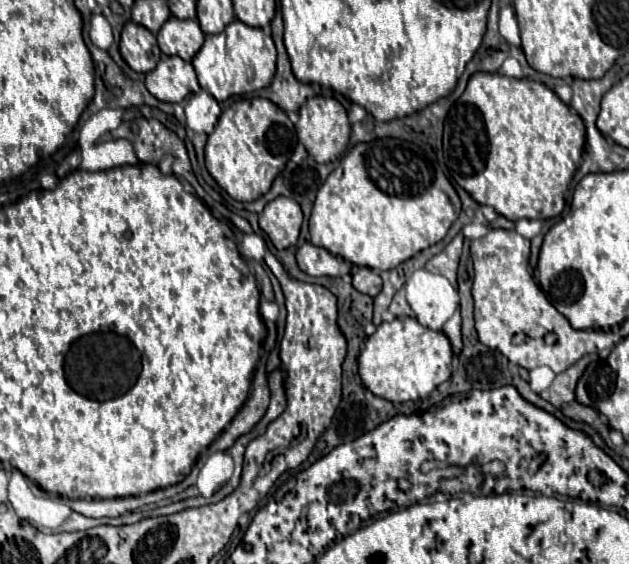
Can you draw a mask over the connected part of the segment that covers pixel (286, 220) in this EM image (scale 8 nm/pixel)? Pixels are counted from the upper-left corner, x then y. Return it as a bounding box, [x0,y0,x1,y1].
[260,197,302,249]

